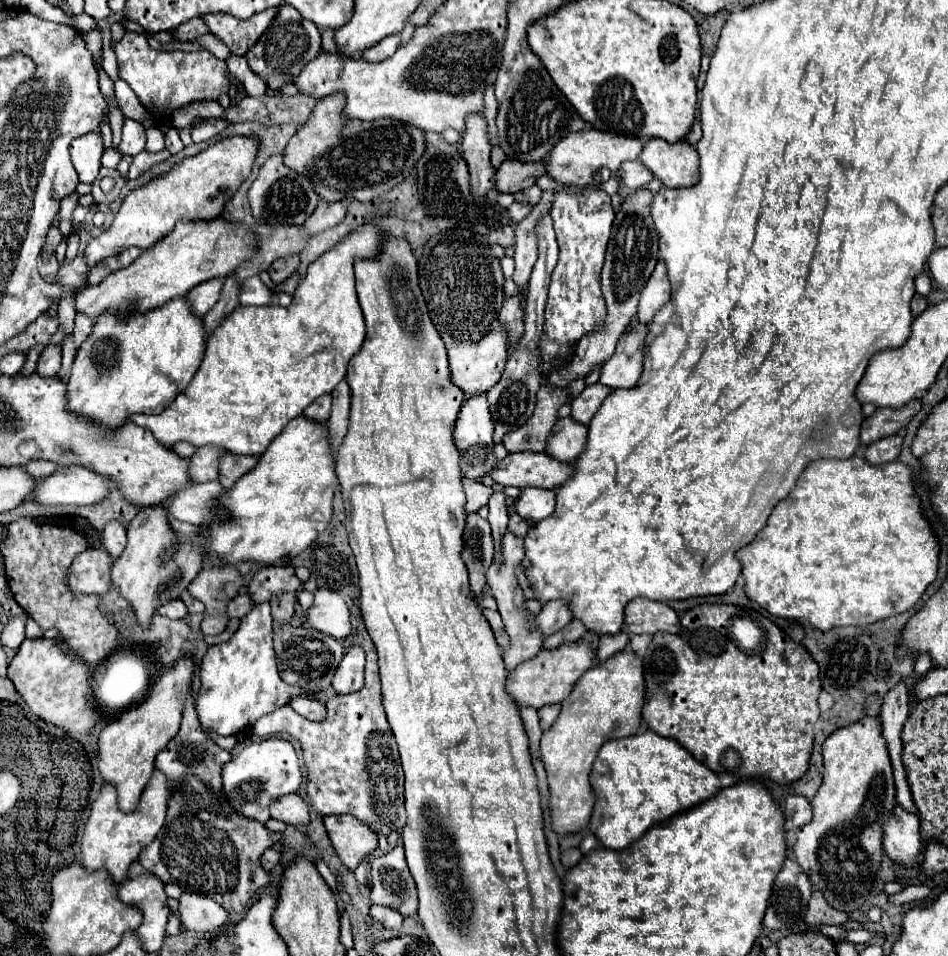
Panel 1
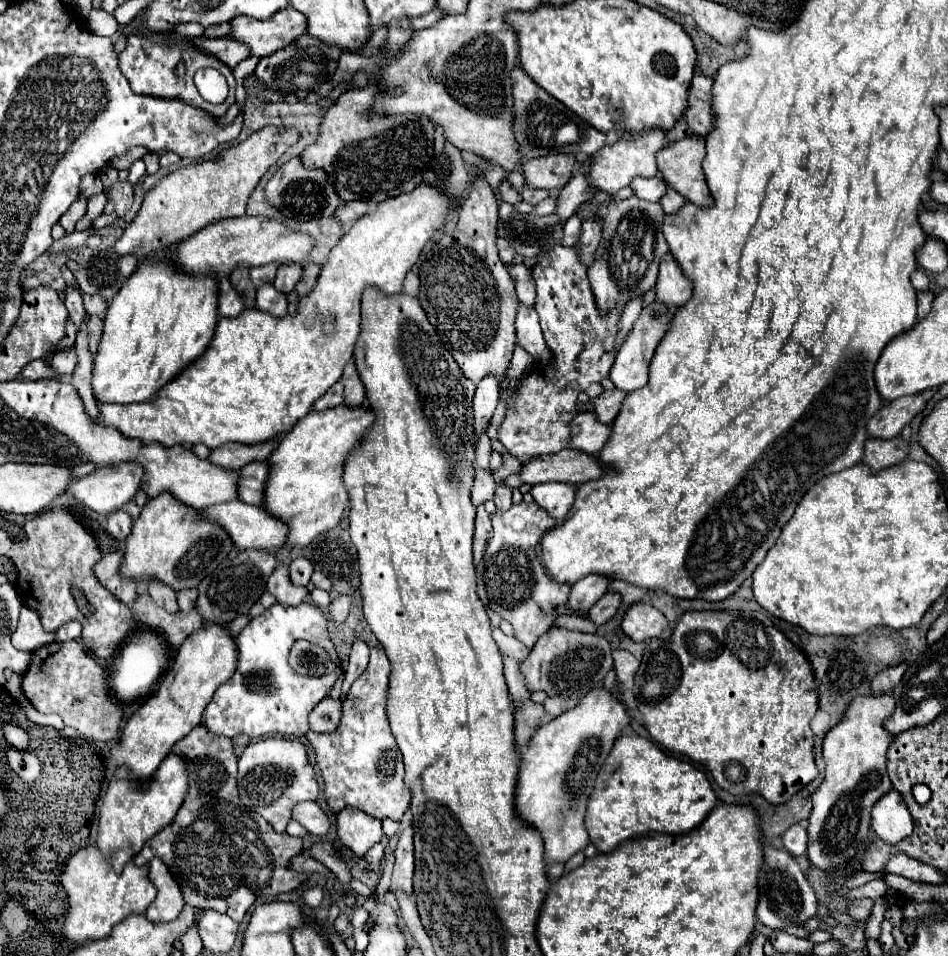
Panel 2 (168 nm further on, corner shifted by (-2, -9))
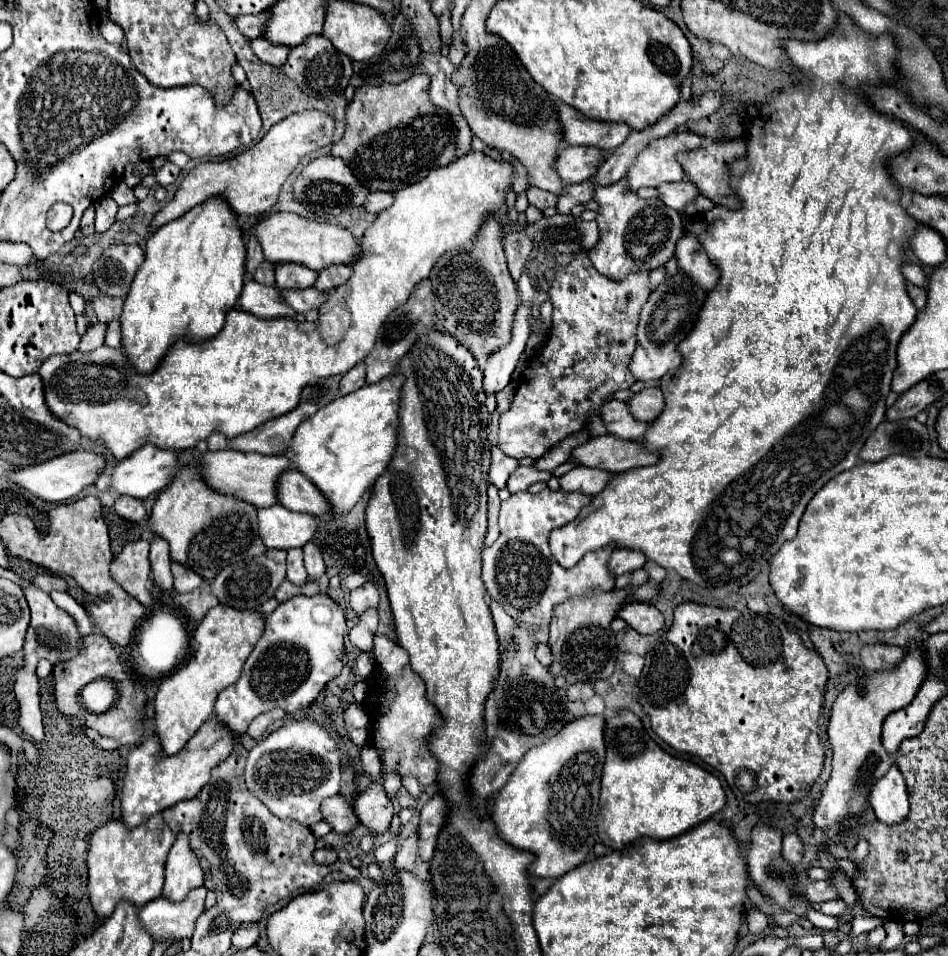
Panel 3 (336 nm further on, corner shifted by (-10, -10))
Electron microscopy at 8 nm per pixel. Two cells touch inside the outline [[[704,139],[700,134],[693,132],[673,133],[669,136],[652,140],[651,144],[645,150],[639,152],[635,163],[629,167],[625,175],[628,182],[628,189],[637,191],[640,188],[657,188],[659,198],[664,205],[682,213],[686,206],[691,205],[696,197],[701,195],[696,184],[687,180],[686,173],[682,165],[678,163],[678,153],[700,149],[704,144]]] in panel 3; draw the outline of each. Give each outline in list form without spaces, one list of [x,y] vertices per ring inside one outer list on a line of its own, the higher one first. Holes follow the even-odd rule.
[[[693,132],[673,133],[669,136],[652,140],[651,144],[645,150],[639,152],[635,163],[629,167],[625,175],[628,182],[628,189],[637,191],[640,188],[657,188],[660,184],[669,182],[683,182],[687,180],[686,173],[682,165],[678,163],[678,153],[700,149],[704,144],[704,139],[700,134]]]
[[[689,180],[660,184],[657,189],[658,196],[664,205],[677,210],[679,213],[682,213],[686,206],[691,205],[691,202],[701,195],[696,184],[689,182]]]

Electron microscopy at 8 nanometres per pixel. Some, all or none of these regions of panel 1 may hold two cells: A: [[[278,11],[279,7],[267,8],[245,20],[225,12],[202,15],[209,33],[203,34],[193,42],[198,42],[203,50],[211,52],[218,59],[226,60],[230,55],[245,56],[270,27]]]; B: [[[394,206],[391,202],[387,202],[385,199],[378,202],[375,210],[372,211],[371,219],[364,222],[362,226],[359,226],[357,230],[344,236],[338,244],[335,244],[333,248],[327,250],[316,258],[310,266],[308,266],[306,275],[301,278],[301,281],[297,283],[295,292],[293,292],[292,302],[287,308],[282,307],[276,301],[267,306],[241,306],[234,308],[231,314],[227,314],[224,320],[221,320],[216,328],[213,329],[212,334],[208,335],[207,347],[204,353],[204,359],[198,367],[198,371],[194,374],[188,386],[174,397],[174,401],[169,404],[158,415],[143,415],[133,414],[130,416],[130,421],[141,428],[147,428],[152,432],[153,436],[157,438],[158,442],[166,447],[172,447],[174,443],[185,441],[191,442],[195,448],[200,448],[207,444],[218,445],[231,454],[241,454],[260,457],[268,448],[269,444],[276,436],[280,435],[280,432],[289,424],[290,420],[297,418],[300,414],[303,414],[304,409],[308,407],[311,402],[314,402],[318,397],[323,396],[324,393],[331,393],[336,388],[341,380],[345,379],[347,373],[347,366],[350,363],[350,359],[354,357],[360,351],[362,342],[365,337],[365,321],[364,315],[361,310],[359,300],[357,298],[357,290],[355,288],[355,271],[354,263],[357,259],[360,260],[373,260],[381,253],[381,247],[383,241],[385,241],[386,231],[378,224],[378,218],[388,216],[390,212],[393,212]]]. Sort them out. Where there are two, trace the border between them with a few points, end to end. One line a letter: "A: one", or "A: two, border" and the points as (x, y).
A: two, border (209, 33), (213, 33), (232, 54)
B: one

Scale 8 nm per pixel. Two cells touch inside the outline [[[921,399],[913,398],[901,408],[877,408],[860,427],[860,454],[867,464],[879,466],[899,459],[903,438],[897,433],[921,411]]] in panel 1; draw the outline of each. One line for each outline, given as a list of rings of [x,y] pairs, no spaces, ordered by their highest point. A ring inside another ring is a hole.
[[[913,398],[910,403],[903,404],[901,408],[877,408],[872,416],[868,416],[862,422],[860,427],[861,448],[872,444],[875,440],[898,433],[921,411],[921,406],[921,399]]]
[[[897,433],[891,434],[891,436],[875,440],[872,444],[860,448],[860,454],[863,455],[867,464],[879,466],[899,459],[902,444],[903,438],[901,436]]]

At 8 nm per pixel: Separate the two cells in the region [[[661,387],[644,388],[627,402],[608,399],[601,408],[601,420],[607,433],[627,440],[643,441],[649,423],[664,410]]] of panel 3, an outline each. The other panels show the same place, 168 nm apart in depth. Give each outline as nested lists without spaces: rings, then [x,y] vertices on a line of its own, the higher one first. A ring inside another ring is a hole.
[[[661,387],[644,388],[627,401],[633,417],[641,422],[654,422],[664,410],[665,396]]]
[[[608,399],[601,408],[601,420],[607,433],[627,440],[643,441],[648,429],[648,422],[637,421],[625,401]]]

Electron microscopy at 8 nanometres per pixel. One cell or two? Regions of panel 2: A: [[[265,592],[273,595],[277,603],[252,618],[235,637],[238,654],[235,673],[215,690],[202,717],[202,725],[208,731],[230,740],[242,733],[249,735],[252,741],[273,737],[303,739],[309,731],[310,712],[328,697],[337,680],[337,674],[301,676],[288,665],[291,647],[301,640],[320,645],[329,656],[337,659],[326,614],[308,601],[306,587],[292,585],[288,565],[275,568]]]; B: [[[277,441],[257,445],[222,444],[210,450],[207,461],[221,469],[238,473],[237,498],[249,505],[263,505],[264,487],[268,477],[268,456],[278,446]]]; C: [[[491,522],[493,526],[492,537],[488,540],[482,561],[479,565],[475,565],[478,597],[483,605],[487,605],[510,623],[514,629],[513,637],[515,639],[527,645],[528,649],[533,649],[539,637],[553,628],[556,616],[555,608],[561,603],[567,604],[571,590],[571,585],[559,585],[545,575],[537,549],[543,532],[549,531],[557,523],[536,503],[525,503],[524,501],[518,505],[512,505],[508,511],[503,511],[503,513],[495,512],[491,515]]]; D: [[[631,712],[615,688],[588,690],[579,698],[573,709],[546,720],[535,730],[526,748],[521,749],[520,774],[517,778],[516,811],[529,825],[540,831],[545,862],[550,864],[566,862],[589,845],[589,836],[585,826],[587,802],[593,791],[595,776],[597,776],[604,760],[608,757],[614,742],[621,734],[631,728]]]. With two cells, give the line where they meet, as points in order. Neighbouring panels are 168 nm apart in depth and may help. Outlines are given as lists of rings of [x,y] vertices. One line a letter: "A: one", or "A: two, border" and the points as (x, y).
A: two, border (307, 601), (294, 605), (277, 603)
B: two, border (266, 460), (252, 460), (237, 472)
C: one
D: one

